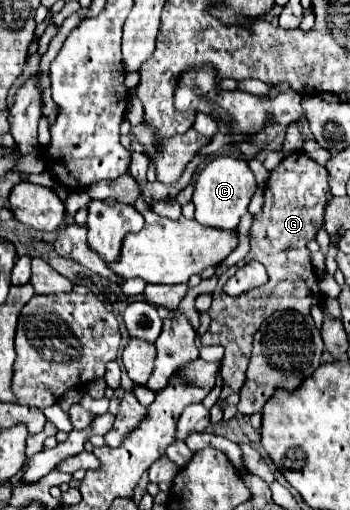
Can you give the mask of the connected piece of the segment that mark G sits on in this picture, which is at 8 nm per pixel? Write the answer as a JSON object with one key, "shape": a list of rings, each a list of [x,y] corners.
{"shape":[[[295,151],[293,155],[285,157],[285,159],[279,163],[279,167],[277,167],[275,171],[271,171],[271,177],[269,177],[267,187],[265,187],[265,205],[263,205],[263,211],[261,211],[257,217],[253,217],[253,225],[251,225],[251,229],[249,229],[249,245],[251,245],[251,249],[249,249],[247,257],[243,259],[243,261],[259,261],[259,263],[263,263],[265,269],[267,269],[267,273],[269,273],[269,283],[265,283],[265,285],[261,285],[261,287],[255,287],[255,289],[249,289],[249,291],[241,293],[239,297],[229,297],[229,295],[225,295],[225,291],[223,291],[223,283],[235,273],[235,267],[239,267],[239,263],[233,265],[233,267],[229,267],[229,269],[219,277],[217,289],[213,291],[213,303],[211,303],[211,307],[209,307],[209,313],[211,313],[211,325],[209,325],[207,333],[201,337],[201,341],[203,341],[203,345],[223,345],[223,347],[225,347],[225,357],[223,357],[221,377],[223,377],[223,381],[225,381],[223,387],[227,387],[231,393],[239,393],[239,389],[241,389],[241,385],[243,385],[243,381],[245,381],[245,371],[247,371],[247,363],[249,363],[249,355],[251,355],[251,339],[253,339],[253,335],[257,333],[259,325],[261,325],[269,315],[273,315],[275,311],[295,309],[295,311],[299,311],[299,313],[309,313],[309,307],[311,307],[311,305],[319,305],[319,303],[321,303],[321,291],[319,291],[317,277],[313,275],[313,265],[311,265],[311,261],[309,261],[309,255],[311,255],[311,253],[309,253],[309,249],[307,249],[307,241],[315,239],[317,229],[323,225],[323,209],[325,209],[325,205],[327,205],[327,197],[325,197],[325,195],[327,195],[327,169],[325,169],[325,167],[321,167],[319,163],[315,163],[305,151]]]}

